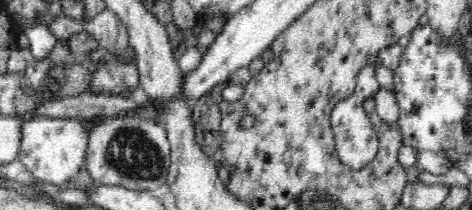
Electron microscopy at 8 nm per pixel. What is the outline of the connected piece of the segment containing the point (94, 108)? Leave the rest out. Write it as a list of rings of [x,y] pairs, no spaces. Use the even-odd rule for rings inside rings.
[[[86,92],[85,96],[68,96],[59,98],[58,101],[46,102],[33,111],[37,117],[76,117],[86,121],[114,117],[122,113],[135,113],[142,106],[143,103],[138,105],[132,96],[124,99],[120,95]]]

